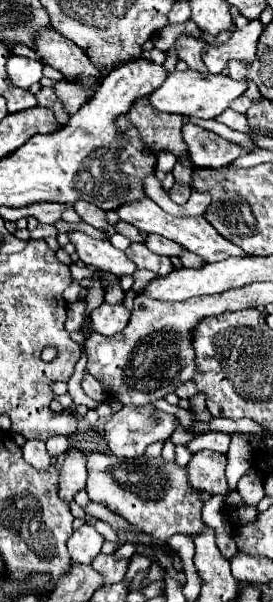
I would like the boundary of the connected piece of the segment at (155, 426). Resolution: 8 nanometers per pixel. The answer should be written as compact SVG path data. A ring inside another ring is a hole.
M150 404L148 406L124 406L118 414L112 414L104 426L104 438L108 442L108 448L112 450L114 456L118 458L138 458L144 454L144 448L152 442L166 440L174 428L178 426L178 418L172 414L154 410Z

